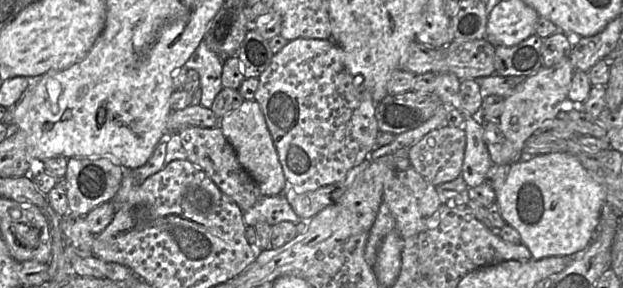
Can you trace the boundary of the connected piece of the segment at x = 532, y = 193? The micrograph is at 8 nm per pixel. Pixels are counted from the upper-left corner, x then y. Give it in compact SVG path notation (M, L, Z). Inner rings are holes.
M559 152L537 155L510 165L504 185L495 195L503 219L519 232L521 244L529 249L534 260L572 255L587 248L600 221L601 209L607 203L604 189L581 162L570 154Z

